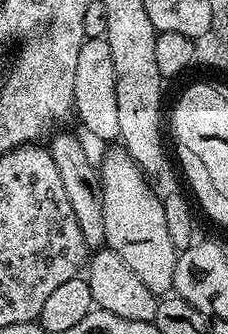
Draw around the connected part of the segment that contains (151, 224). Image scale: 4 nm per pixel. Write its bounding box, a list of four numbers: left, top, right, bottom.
[101,149,177,297]

